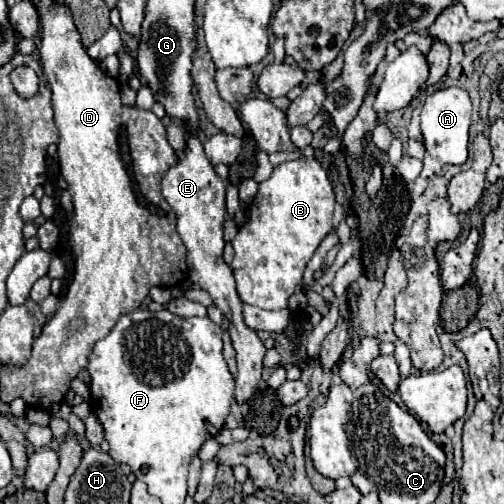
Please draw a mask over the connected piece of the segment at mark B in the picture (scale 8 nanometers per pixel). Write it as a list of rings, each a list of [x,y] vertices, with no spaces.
[[[304,157],[296,161],[286,161],[274,167],[274,173],[268,181],[262,181],[258,187],[258,195],[250,205],[250,217],[240,227],[234,247],[234,261],[230,263],[236,291],[240,299],[248,305],[256,305],[260,309],[286,309],[288,297],[296,291],[302,281],[302,273],[306,263],[312,259],[320,241],[332,231],[332,213],[334,213],[334,191],[328,173],[320,167],[316,159],[306,161]]]

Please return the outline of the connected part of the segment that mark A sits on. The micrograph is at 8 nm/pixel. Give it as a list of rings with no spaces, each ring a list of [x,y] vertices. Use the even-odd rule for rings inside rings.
[[[446,87],[430,93],[422,107],[422,141],[426,151],[450,165],[462,165],[468,159],[468,129],[470,129],[470,113],[472,103],[464,89],[460,87]]]

